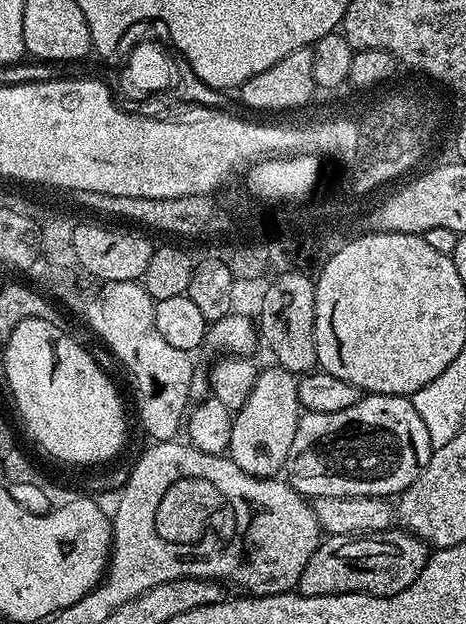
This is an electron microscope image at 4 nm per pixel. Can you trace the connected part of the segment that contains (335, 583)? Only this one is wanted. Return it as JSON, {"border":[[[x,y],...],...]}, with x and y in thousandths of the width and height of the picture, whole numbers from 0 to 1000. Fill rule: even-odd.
{"border":[[[830,849],[809,856],[779,856],[766,862],[700,862],[685,870],[652,920],[644,920],[642,955],[710,955],[779,949],[800,955],[848,955],[858,946],[876,946],[901,913],[914,910],[925,880],[901,864],[869,849]]]}

